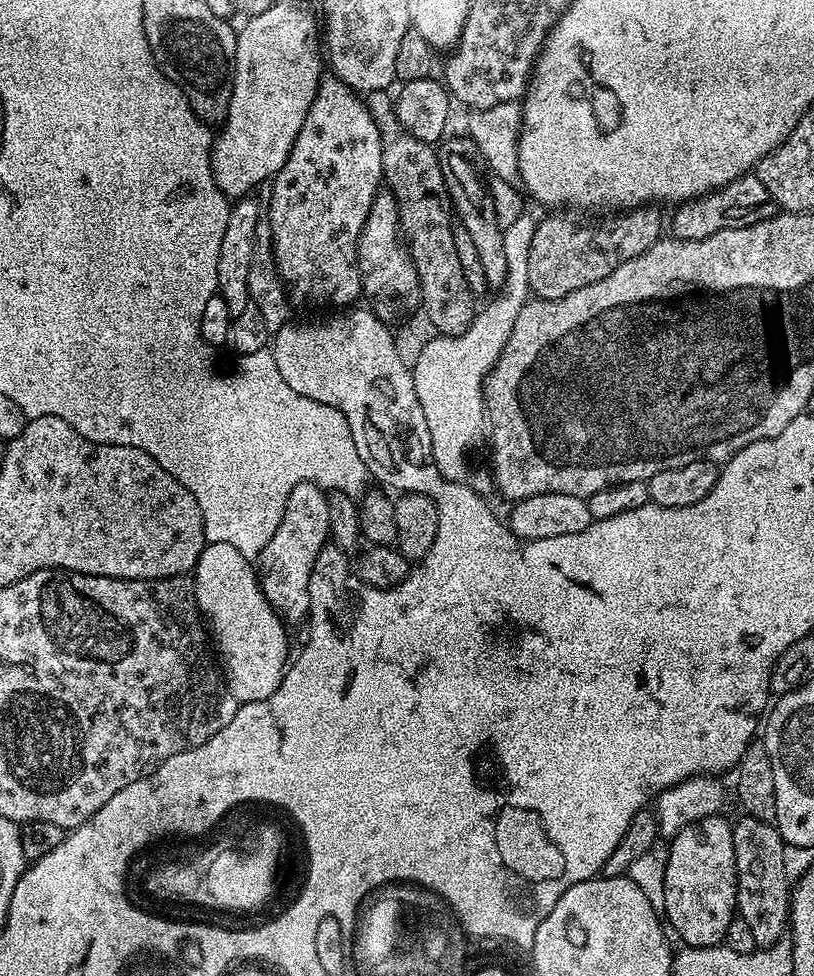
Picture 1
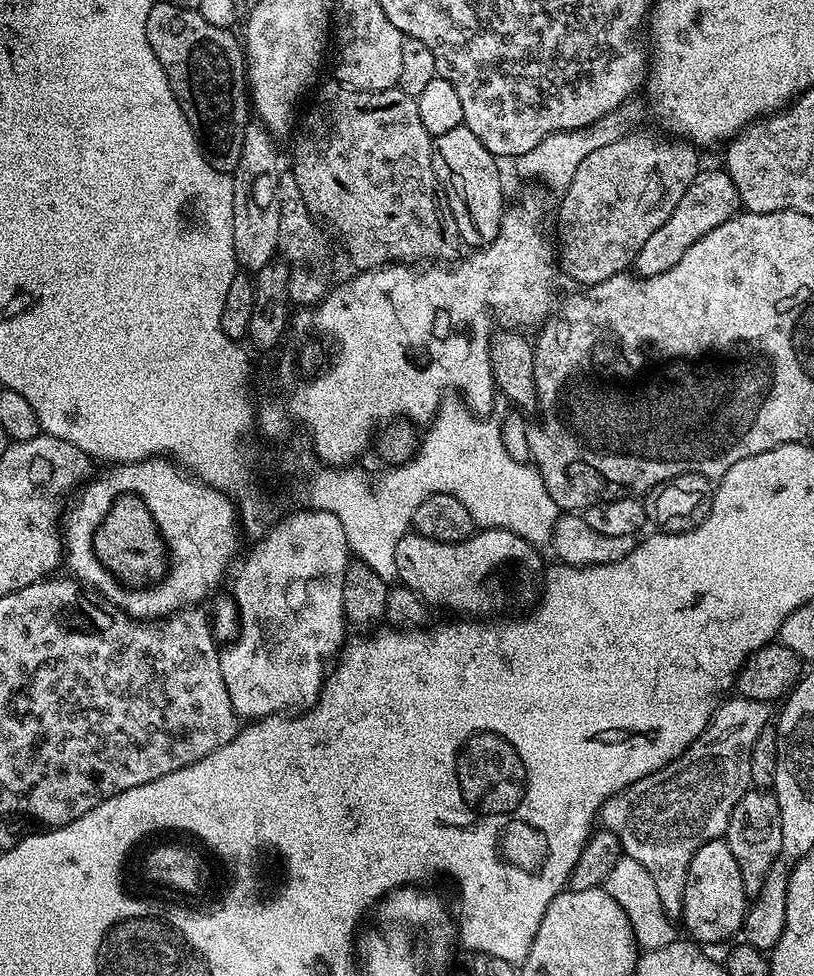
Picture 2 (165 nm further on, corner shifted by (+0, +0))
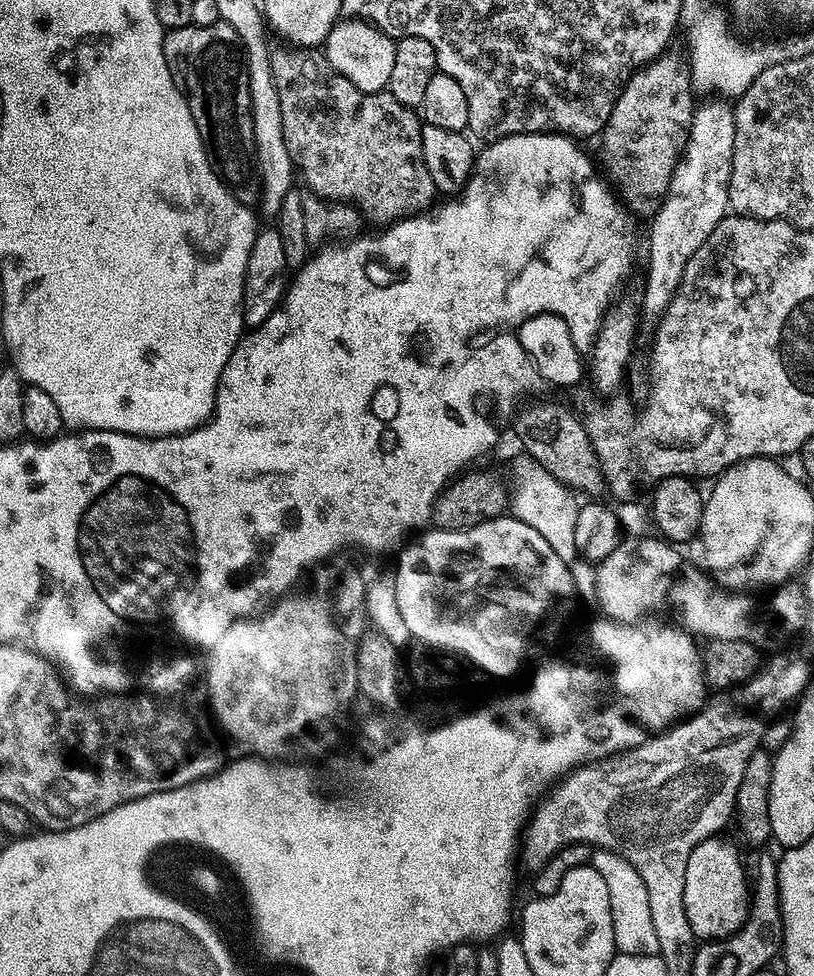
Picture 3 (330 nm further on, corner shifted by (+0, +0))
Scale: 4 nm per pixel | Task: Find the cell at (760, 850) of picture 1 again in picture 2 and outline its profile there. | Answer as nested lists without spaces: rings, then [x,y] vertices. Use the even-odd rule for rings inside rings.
[[[749,790],[734,806],[726,833],[726,843],[738,870],[742,874],[744,891],[755,898],[766,882],[767,872],[775,860],[782,856],[782,814],[772,790]]]

